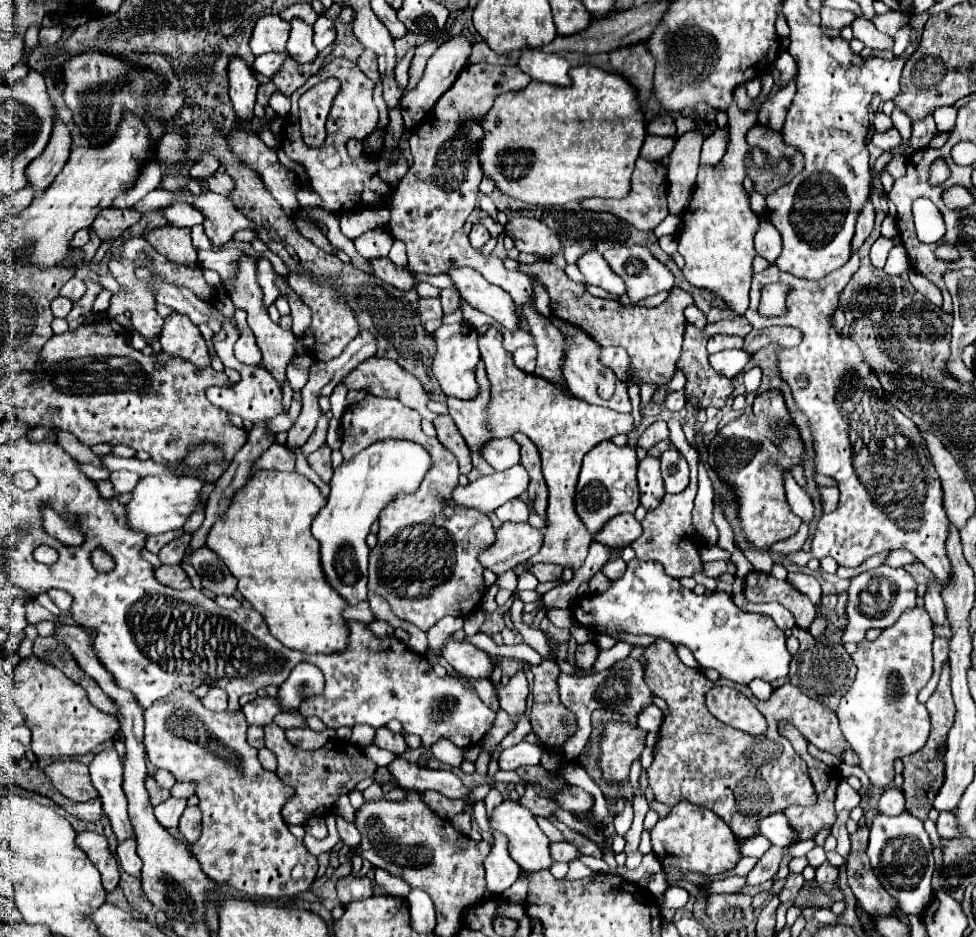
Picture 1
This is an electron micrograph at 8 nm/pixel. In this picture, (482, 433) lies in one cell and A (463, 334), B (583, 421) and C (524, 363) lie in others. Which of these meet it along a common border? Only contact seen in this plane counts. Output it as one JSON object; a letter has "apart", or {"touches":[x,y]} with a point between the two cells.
{"A":{"touches":[478,391]},"B":{"touches":[489,398]},"C":"apart"}

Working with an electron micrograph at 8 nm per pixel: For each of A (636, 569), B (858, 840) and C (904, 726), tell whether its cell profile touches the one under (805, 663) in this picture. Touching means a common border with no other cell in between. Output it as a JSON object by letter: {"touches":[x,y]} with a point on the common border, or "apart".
{"A":{"touches":[789,666]},"B":"apart","C":{"touches":[850,683]}}

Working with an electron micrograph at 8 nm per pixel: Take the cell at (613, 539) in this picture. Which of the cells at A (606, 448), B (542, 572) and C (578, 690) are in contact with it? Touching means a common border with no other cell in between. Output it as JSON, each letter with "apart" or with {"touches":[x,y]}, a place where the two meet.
{"A":{"touches":[611,517]},"B":"apart","C":"apart"}

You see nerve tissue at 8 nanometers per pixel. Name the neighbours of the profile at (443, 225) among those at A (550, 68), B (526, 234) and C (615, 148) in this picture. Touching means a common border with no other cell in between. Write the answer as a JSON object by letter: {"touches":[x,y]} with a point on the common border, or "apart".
{"A":{"touches":[524,71]},"B":"apart","C":{"touches":[482,129]}}

